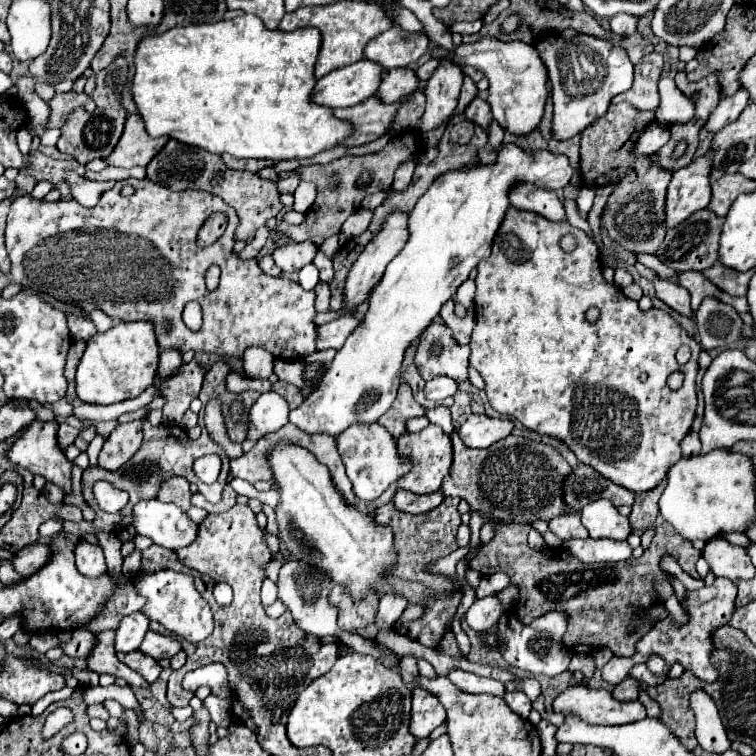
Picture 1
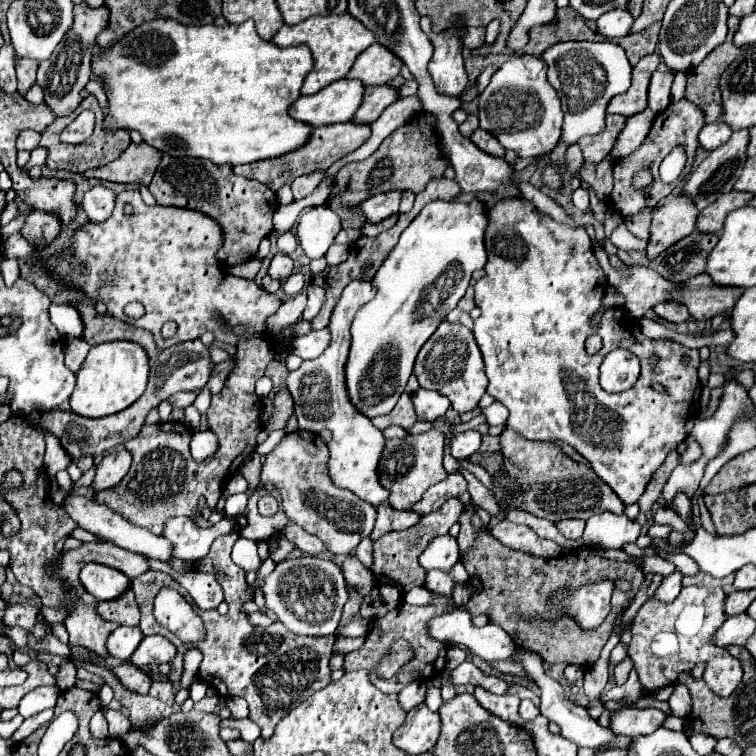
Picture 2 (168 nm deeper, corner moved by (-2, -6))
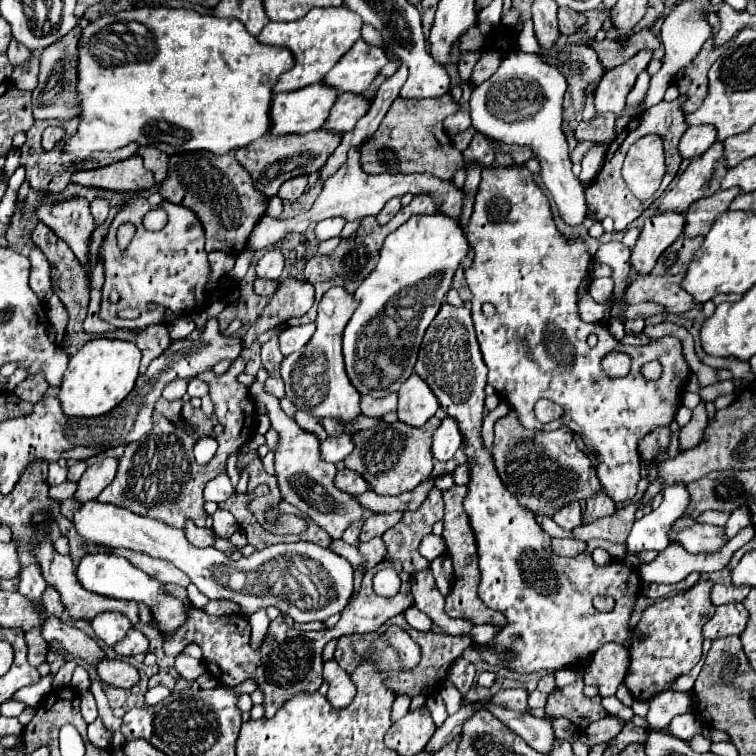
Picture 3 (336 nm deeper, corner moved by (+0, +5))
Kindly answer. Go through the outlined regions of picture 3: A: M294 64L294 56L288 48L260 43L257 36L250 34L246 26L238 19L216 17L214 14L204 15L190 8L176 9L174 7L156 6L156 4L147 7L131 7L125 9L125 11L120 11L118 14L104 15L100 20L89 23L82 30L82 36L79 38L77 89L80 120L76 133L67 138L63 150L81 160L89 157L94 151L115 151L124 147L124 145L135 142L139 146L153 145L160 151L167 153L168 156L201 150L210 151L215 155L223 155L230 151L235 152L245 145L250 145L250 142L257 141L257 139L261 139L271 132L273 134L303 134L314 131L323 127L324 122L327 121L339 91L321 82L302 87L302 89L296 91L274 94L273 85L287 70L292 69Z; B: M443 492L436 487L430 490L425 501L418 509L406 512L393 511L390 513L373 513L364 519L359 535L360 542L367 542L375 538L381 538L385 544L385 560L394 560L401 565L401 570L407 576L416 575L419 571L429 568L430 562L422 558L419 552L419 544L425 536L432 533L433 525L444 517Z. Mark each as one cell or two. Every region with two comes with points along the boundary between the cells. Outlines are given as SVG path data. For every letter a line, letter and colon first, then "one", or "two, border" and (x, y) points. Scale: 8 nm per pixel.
A: two, border (275, 94), (270, 100), (269, 106), (271, 131)
B: two, border (403, 512), (399, 520), (390, 526), (381, 537)

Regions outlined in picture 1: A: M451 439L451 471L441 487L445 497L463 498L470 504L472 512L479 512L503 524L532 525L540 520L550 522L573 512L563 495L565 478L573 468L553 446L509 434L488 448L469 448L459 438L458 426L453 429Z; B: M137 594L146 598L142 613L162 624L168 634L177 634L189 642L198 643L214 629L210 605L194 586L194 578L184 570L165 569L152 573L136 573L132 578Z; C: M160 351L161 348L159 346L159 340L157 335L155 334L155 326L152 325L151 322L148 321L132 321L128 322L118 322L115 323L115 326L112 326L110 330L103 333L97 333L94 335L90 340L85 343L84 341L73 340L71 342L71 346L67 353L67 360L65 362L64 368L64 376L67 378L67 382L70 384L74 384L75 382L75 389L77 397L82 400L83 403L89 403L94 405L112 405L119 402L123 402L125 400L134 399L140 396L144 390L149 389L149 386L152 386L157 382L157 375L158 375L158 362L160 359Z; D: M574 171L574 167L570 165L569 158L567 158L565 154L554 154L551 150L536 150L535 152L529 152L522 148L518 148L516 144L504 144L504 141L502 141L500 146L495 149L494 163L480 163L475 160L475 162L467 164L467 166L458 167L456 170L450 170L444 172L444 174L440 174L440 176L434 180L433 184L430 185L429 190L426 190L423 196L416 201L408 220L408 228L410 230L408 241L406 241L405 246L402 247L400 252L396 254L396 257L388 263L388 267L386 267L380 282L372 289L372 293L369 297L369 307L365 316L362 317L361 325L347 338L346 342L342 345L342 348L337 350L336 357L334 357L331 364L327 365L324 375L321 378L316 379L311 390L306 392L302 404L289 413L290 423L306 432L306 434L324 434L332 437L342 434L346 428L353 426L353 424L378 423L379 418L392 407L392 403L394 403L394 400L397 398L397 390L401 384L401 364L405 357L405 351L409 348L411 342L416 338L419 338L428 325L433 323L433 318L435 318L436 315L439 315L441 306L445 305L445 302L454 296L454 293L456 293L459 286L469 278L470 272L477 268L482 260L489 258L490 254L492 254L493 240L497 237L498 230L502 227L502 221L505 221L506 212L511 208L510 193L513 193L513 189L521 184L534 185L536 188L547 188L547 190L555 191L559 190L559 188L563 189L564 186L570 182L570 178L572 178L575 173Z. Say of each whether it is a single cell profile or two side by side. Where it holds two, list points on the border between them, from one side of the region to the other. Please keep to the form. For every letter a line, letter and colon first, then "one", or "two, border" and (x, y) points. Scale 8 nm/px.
A: one
B: one
C: two, border (87, 343), (77, 363), (74, 374), (75, 381)
D: one

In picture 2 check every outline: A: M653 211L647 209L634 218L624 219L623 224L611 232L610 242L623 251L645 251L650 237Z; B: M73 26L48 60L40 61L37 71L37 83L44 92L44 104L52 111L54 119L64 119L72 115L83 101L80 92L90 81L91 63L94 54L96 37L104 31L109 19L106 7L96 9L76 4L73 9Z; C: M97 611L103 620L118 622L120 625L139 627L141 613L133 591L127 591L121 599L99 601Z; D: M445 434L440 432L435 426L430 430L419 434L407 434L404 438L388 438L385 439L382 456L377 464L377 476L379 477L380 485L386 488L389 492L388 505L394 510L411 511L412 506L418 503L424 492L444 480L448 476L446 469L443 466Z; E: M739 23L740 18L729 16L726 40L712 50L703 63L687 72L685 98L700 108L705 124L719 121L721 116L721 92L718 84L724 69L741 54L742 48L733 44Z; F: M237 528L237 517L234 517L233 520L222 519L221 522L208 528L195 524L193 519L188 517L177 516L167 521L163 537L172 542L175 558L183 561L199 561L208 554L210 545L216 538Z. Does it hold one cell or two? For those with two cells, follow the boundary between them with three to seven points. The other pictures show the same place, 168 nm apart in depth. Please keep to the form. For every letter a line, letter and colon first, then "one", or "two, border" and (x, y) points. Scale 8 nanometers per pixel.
A: two, border (623, 224), (634, 235), (646, 240)
B: one
C: one
D: one
E: one
F: one

